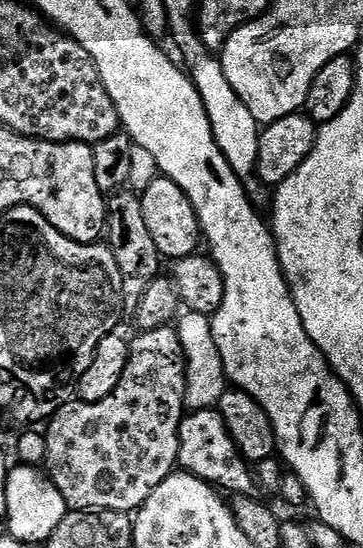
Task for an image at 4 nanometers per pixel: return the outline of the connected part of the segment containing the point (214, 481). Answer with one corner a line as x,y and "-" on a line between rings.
219,408
194,409
185,412
178,431
176,463
183,472
202,479
207,485
215,485
217,490
225,494
253,496
253,466
240,454
234,439
228,434
228,428

